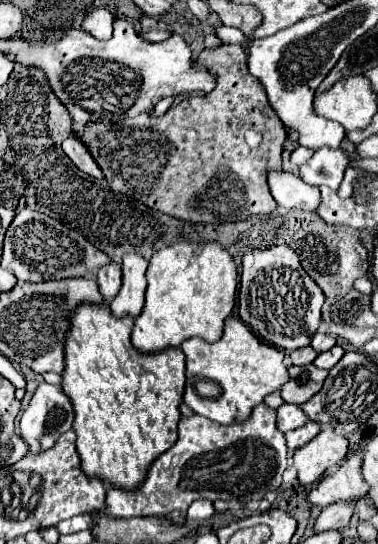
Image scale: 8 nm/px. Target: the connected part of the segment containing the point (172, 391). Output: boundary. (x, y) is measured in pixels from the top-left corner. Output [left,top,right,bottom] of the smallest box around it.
[62,305,184,491]

